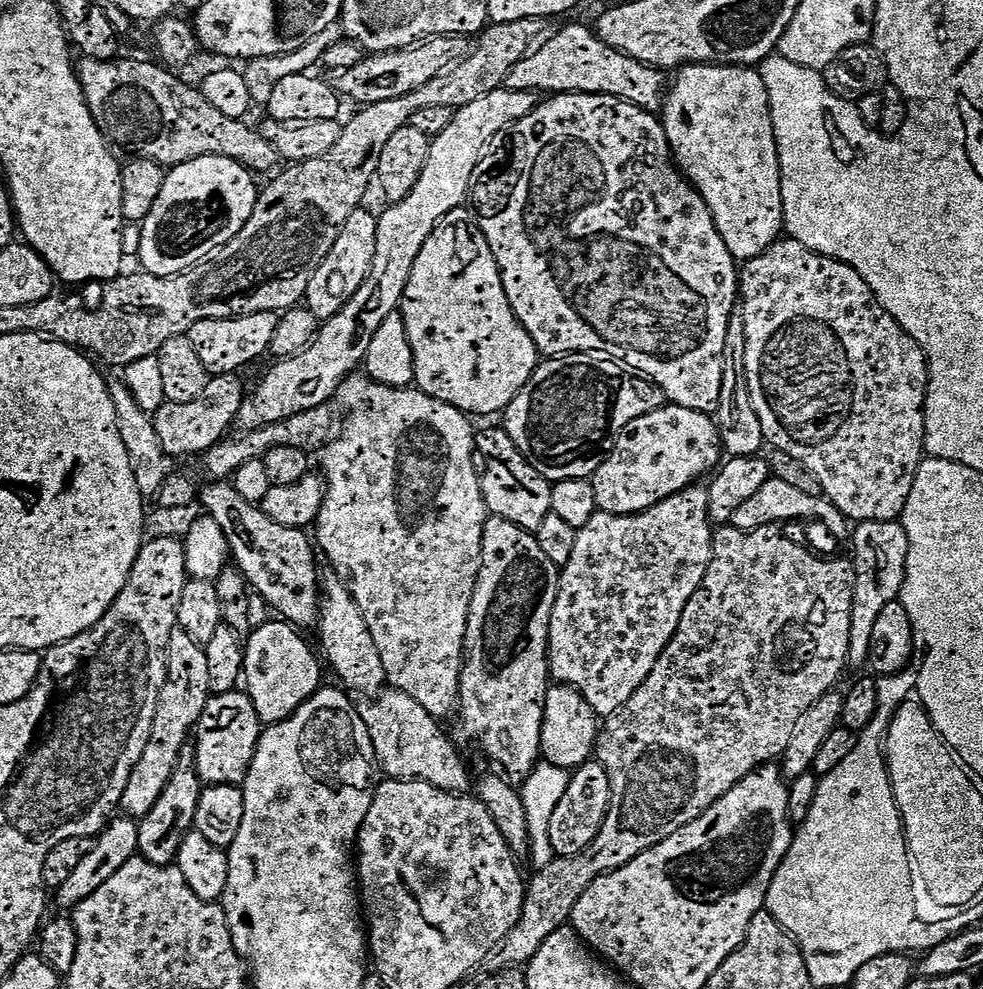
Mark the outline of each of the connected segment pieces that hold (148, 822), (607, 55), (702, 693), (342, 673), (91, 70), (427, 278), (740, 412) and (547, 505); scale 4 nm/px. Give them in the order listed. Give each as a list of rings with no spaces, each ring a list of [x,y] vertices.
[[[185,746],[180,752],[178,766],[174,766],[174,774],[170,774],[170,782],[166,782],[166,790],[162,790],[162,798],[158,798],[150,814],[146,814],[139,821],[139,855],[155,864],[171,865],[175,861],[184,835],[193,831],[201,791],[202,781],[196,773],[196,749],[192,746]]]
[[[568,24],[561,32],[553,31],[540,47],[528,56],[506,78],[505,88],[526,90],[537,94],[593,92],[599,96],[619,96],[653,114],[661,111],[666,95],[665,73],[658,68],[638,62],[621,52],[615,52],[602,42],[591,27]]]
[[[720,526],[715,529],[712,538],[712,561],[706,570],[706,578],[702,582],[700,589],[692,595],[690,602],[686,602],[686,610],[682,610],[682,618],[678,622],[678,630],[670,638],[670,642],[666,646],[666,650],[658,658],[658,662],[654,666],[654,670],[650,670],[650,674],[646,678],[646,682],[642,682],[642,686],[638,686],[638,690],[630,698],[630,702],[626,702],[620,708],[619,712],[615,712],[612,716],[607,717],[603,721],[602,727],[598,732],[598,739],[596,742],[596,751],[594,753],[595,759],[600,765],[608,771],[610,778],[610,786],[612,787],[612,801],[610,802],[610,810],[606,814],[606,822],[602,826],[602,830],[598,834],[598,838],[594,838],[594,842],[586,850],[582,850],[577,856],[557,856],[550,866],[542,866],[535,869],[531,874],[530,879],[526,884],[526,891],[524,893],[524,905],[522,906],[522,914],[518,918],[518,922],[514,926],[514,930],[510,932],[507,938],[504,939],[503,944],[500,945],[498,951],[495,953],[494,960],[497,960],[497,965],[504,968],[518,968],[523,969],[534,958],[534,954],[538,954],[538,950],[542,950],[542,942],[546,942],[546,938],[550,938],[550,934],[554,934],[558,929],[565,927],[571,921],[572,911],[574,906],[578,906],[578,898],[582,898],[582,894],[586,894],[588,887],[593,884],[598,878],[602,878],[607,872],[618,870],[622,866],[626,866],[634,858],[638,858],[638,854],[642,854],[646,850],[650,850],[654,846],[658,846],[666,838],[670,838],[670,834],[678,834],[678,830],[682,830],[682,826],[686,826],[690,822],[694,822],[703,812],[710,810],[710,806],[714,806],[714,802],[718,802],[730,790],[734,790],[736,784],[742,782],[742,778],[746,778],[751,772],[757,771],[764,767],[765,764],[771,764],[779,761],[783,757],[786,746],[790,746],[790,738],[794,734],[794,725],[797,724],[798,718],[802,718],[802,714],[806,714],[806,710],[810,710],[810,706],[814,706],[814,702],[818,702],[818,698],[822,698],[827,692],[833,691],[837,687],[836,683],[840,680],[840,675],[843,674],[844,668],[849,667],[848,651],[850,650],[850,618],[852,617],[852,599],[854,598],[854,590],[856,589],[856,569],[853,561],[848,560],[823,560],[820,556],[815,556],[812,552],[807,552],[800,544],[795,544],[788,536],[783,536],[779,527],[773,526],[770,528],[759,528],[753,532],[743,532],[731,526]]]
[[[335,574],[325,575],[322,580],[319,628],[320,644],[328,655],[328,664],[349,693],[375,698],[385,691],[388,675],[374,646],[374,634],[370,634],[370,626],[366,626],[366,618],[362,618],[362,610],[358,610],[348,587]]]
[[[81,59],[78,64],[80,85],[84,91],[86,102],[90,106],[90,114],[98,126],[100,133],[117,153],[125,152],[125,157],[137,160],[149,160],[160,164],[165,170],[171,170],[177,164],[185,164],[194,158],[203,156],[221,156],[230,158],[243,164],[253,173],[271,173],[274,150],[270,142],[255,127],[251,128],[244,120],[226,118],[220,110],[214,110],[205,99],[203,91],[191,88],[179,80],[175,71],[161,66],[159,63],[151,64],[148,60],[89,60]]]
[[[461,206],[450,214],[446,214],[446,218],[442,218],[440,225],[430,234],[430,238],[426,238],[426,246],[422,246],[422,250],[418,254],[418,262],[414,262],[414,270],[410,270],[410,282],[406,286],[404,301],[400,303],[398,311],[404,317],[406,338],[410,342],[410,350],[414,358],[414,370],[416,371],[415,387],[436,400],[441,400],[450,406],[454,406],[459,412],[471,414],[473,417],[492,416],[495,412],[496,415],[503,413],[511,400],[526,386],[529,378],[536,373],[538,353],[534,342],[530,338],[528,331],[518,322],[518,318],[510,306],[510,298],[506,298],[506,290],[502,286],[502,274],[500,273],[498,262],[482,234],[475,215],[467,207]]]
[[[734,314],[730,320],[726,334],[726,350],[724,351],[724,382],[718,409],[718,427],[722,448],[729,457],[759,456],[766,448],[762,434],[762,422],[758,422],[758,410],[754,410],[754,402],[750,398],[748,379],[744,373],[746,358],[746,322],[743,315]]]
[[[503,427],[488,428],[485,432],[477,431],[476,456],[488,465],[483,465],[480,478],[480,489],[484,495],[484,505],[491,515],[506,522],[514,522],[527,532],[536,533],[538,526],[546,522],[552,513],[552,484],[514,446],[510,434]]]

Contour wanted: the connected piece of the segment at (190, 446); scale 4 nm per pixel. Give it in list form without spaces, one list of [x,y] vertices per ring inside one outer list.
[[[236,374],[212,376],[206,390],[194,398],[194,402],[169,404],[165,402],[152,416],[152,425],[162,444],[162,450],[170,458],[176,456],[199,457],[229,435],[228,427],[236,424],[236,415],[246,395],[246,387]]]

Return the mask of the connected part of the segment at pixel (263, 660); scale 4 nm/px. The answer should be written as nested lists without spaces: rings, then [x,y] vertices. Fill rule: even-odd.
[[[269,622],[261,626],[261,628],[252,628],[250,634],[252,637],[247,637],[245,646],[244,646],[244,675],[242,677],[243,683],[246,685],[246,691],[248,697],[254,702],[254,710],[258,710],[258,718],[260,719],[261,725],[267,726],[270,724],[277,724],[282,722],[286,718],[290,718],[294,714],[294,710],[298,710],[298,706],[302,706],[302,702],[309,700],[311,696],[316,693],[316,689],[321,687],[322,680],[320,680],[320,664],[316,661],[316,656],[312,653],[312,648],[303,640],[301,633],[297,631],[293,625],[287,622]]]

